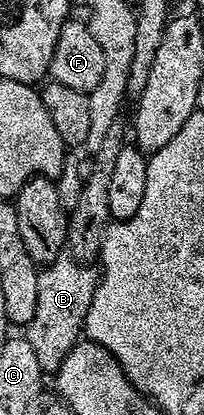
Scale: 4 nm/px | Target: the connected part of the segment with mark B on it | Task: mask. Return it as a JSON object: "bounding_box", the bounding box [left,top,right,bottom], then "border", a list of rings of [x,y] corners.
{"bounding_box":[24,257,99,372],"border":[[[59,257],[38,272],[36,313],[25,326],[24,337],[34,349],[43,372],[57,372],[68,351],[80,339],[85,317],[99,282],[97,272],[90,269],[93,268],[74,262],[69,257]]]}

